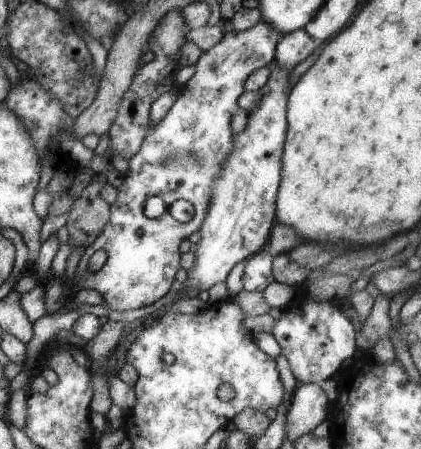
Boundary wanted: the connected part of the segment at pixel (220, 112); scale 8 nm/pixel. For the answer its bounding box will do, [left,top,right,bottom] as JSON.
[77,21,280,312]

